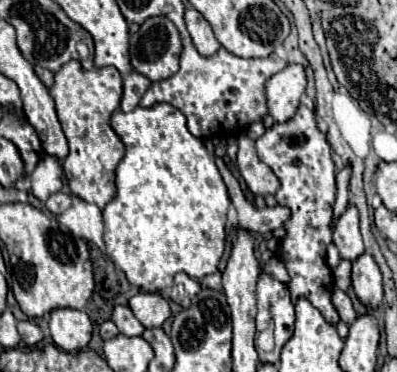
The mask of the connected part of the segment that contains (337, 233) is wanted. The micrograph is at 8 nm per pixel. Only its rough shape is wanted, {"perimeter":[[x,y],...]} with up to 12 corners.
{"perimeter":[[348,204],[334,228],[340,256],[354,260],[364,252],[358,208]]}

